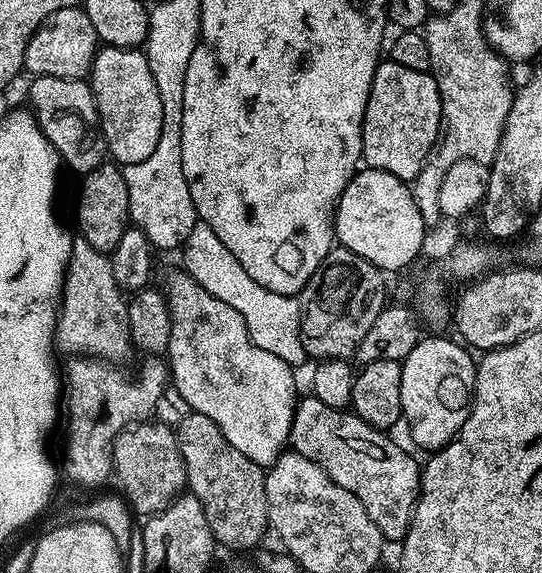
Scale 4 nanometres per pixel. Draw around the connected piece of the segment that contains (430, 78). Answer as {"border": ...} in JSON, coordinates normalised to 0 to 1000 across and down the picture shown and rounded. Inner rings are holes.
{"border":[[[718,105],[699,106],[668,218],[673,288],[686,297],[716,300],[751,321],[762,319],[808,246],[814,208],[812,161],[799,129],[768,119],[745,119],[745,112]]]}

